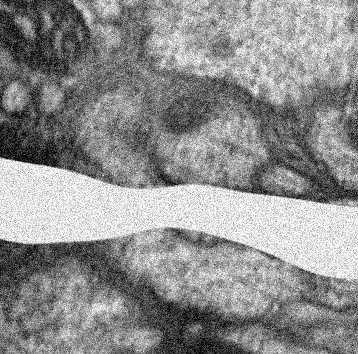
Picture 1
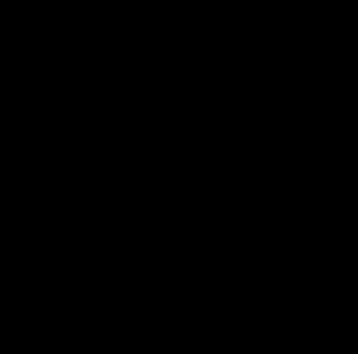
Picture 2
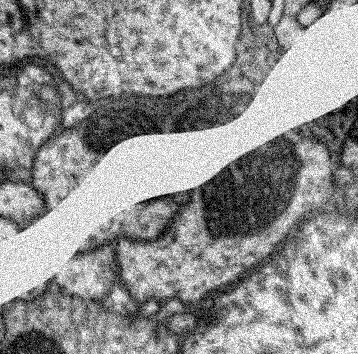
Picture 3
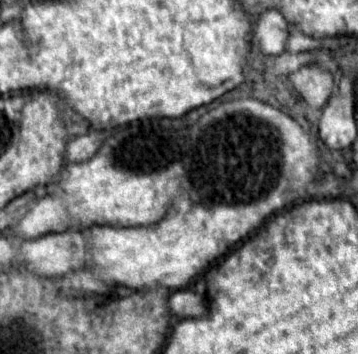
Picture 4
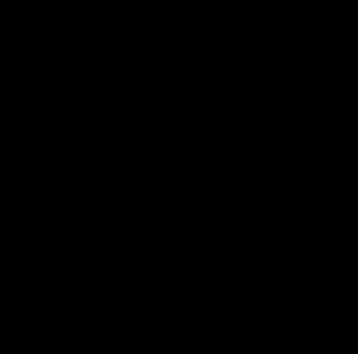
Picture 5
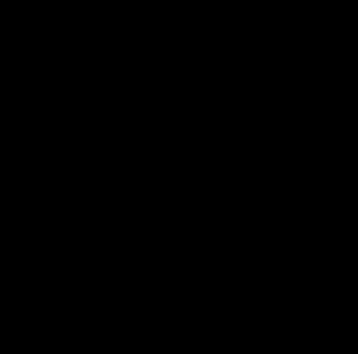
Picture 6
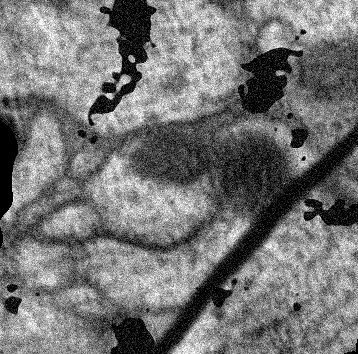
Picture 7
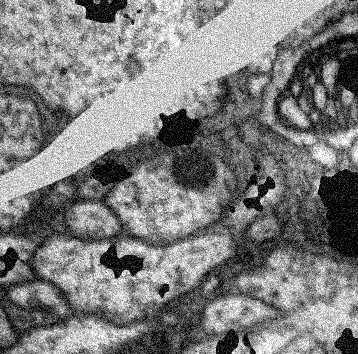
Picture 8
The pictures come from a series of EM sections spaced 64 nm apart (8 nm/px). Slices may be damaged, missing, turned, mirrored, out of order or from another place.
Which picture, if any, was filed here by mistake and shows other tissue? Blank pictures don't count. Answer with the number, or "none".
none

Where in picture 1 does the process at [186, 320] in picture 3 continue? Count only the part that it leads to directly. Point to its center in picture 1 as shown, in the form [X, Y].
[140, 341]

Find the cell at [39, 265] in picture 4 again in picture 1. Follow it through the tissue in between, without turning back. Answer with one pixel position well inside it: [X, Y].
[338, 286]

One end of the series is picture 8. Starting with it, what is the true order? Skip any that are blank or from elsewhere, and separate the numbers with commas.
8, 1, 7, 4, 3

